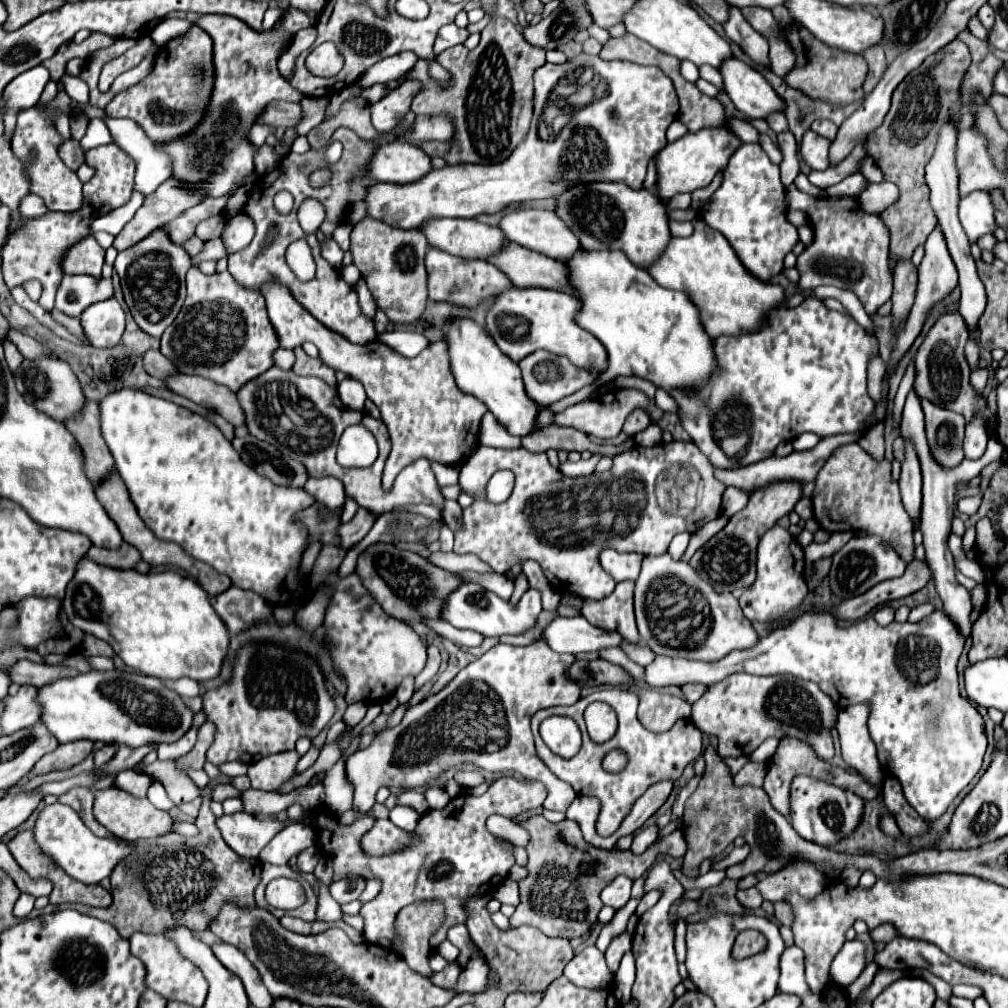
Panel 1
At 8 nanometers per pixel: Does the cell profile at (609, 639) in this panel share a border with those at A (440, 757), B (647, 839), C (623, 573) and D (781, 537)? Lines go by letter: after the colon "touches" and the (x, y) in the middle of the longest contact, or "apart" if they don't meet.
A: touches (554, 650)
B: apart
C: apart
D: apart

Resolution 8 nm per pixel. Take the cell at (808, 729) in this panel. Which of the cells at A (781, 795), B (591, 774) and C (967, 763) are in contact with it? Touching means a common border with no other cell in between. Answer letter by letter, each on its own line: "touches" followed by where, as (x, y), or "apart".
A: touches (807, 744)
B: touches (694, 726)
C: touches (778, 674)

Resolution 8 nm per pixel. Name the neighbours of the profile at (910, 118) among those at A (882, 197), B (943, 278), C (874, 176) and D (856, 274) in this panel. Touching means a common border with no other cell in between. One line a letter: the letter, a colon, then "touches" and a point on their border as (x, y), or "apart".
A: touches (898, 193)
B: touches (930, 234)
C: touches (877, 166)
D: touches (889, 238)

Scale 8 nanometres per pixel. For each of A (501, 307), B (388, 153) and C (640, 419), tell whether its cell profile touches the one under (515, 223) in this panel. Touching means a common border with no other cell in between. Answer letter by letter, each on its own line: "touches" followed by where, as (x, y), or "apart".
A: apart
B: apart
C: apart

